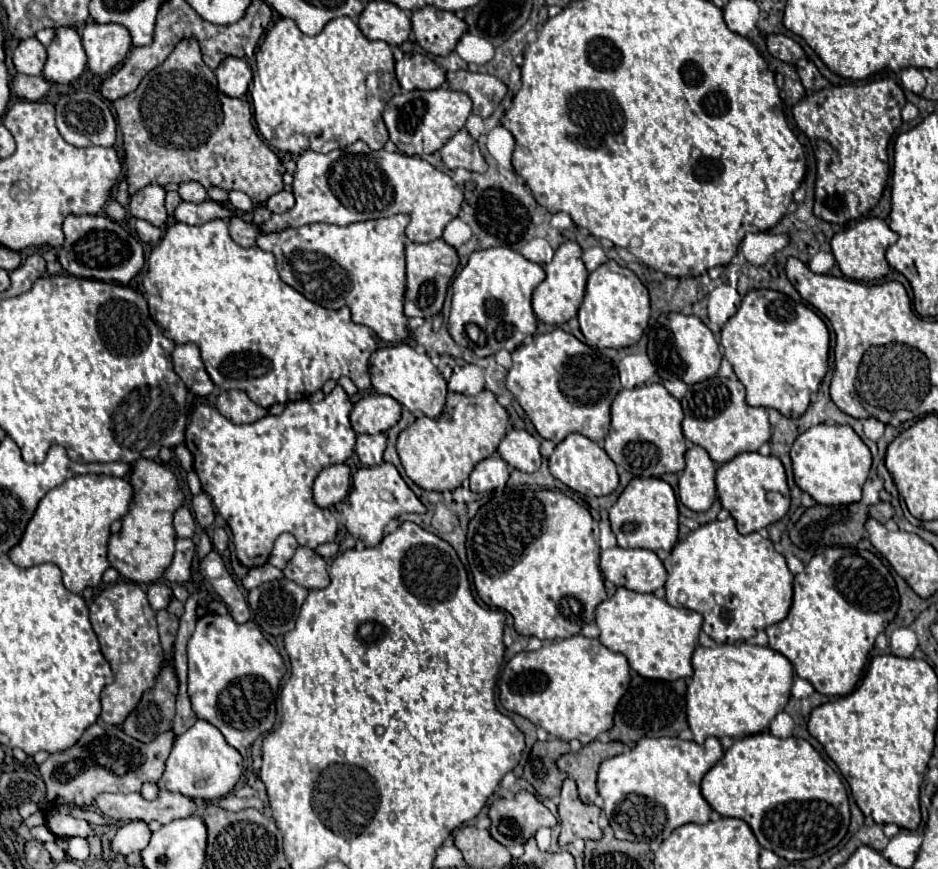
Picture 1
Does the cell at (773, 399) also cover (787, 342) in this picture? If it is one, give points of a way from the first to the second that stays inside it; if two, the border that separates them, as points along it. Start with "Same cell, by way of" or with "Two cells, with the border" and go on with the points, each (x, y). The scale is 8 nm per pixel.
Same cell, by way of (772, 358)

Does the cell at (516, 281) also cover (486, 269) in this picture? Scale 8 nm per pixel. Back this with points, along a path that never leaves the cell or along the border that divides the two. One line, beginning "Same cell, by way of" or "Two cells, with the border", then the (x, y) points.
Same cell, by way of (510, 276)

